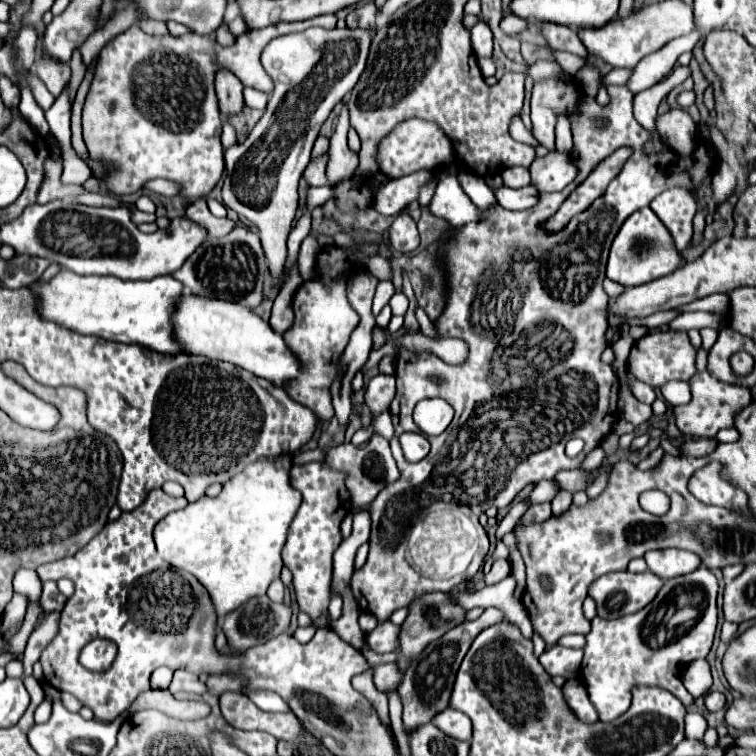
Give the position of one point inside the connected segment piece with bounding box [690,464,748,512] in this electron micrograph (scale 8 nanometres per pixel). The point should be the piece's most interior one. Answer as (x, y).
(706, 484)

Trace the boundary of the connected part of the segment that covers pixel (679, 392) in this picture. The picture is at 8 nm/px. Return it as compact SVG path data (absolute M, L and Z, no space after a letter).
M668 382L660 390L662 390L664 400L670 406L686 404L686 400L690 400L690 386L688 386L688 382Z

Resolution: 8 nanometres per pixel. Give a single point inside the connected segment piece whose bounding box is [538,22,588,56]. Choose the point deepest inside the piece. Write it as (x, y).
(559, 37)

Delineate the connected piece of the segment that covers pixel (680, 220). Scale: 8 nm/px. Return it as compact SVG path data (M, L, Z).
M672 188L656 196L650 208L658 214L658 218L672 232L676 248L682 252L694 234L692 218L698 210L696 200L684 188Z

